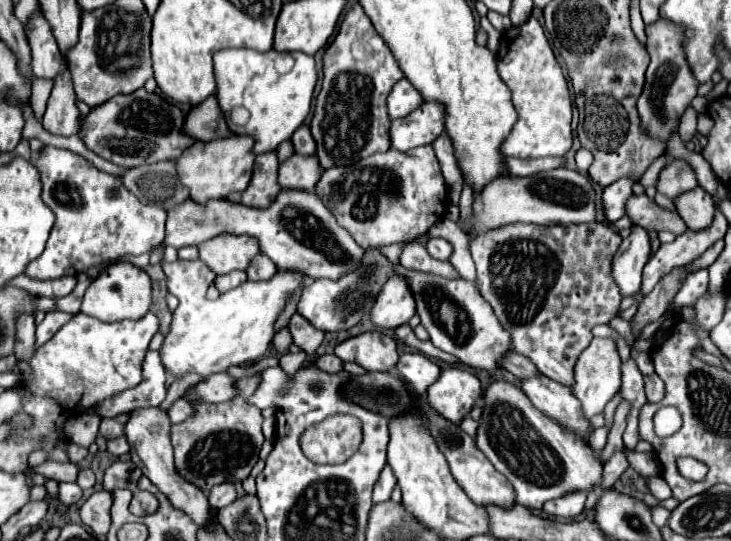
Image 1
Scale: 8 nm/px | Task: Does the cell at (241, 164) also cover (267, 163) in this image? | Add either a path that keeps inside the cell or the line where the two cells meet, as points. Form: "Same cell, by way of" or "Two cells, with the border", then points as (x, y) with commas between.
Two cells, with the border (226, 199), (230, 194), (236, 192), (242, 193), (245, 189), (247, 189), (249, 183), (251, 182), (251, 177), (254, 171), (256, 155)

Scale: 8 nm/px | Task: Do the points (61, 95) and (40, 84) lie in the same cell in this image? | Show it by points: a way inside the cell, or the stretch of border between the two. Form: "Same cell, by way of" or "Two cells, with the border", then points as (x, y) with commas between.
Two cells, with the border (41, 122), (43, 115), (46, 111), (47, 101), (49, 100), (51, 91), (53, 90), (54, 82)

